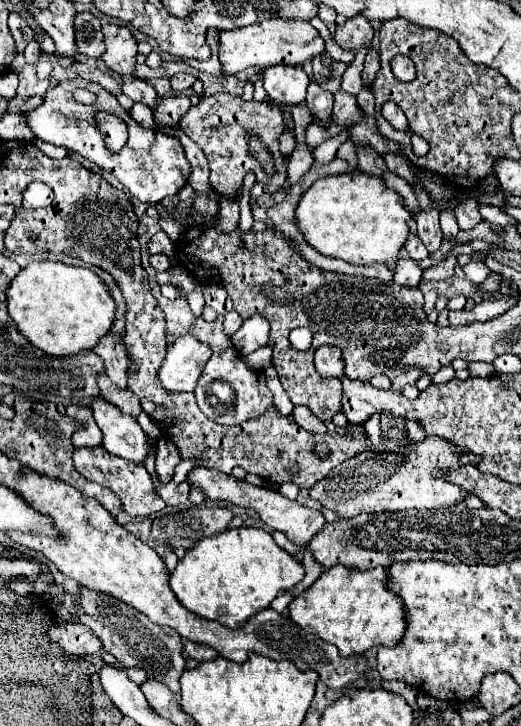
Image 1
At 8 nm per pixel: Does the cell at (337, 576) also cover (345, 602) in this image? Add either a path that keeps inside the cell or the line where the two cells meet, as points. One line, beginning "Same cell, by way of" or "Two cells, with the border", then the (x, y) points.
Same cell, by way of (334, 589)

